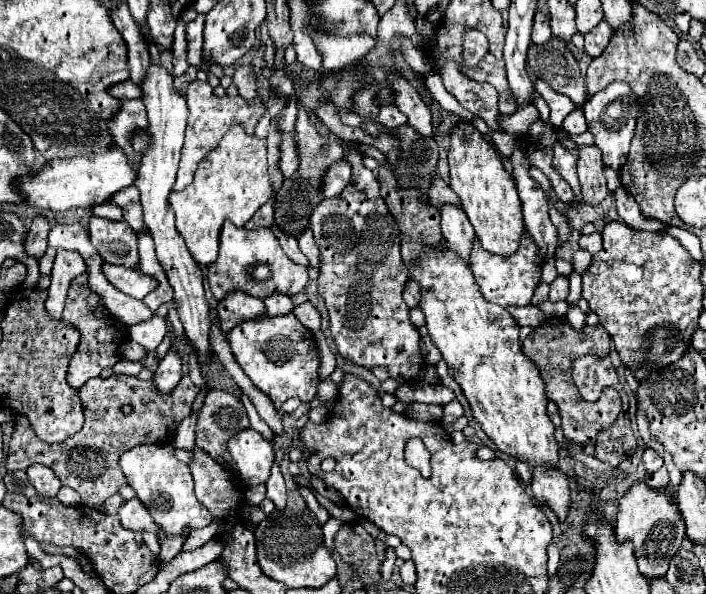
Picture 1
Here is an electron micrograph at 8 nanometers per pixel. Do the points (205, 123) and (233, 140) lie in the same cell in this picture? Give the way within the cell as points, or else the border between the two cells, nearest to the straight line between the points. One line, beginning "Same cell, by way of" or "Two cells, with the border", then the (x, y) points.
Two cells, with the border (173, 192), (183, 191), (188, 185), (192, 184), (197, 166), (210, 151), (217, 147), (220, 139), (232, 127), (240, 126), (247, 134), (255, 135)

